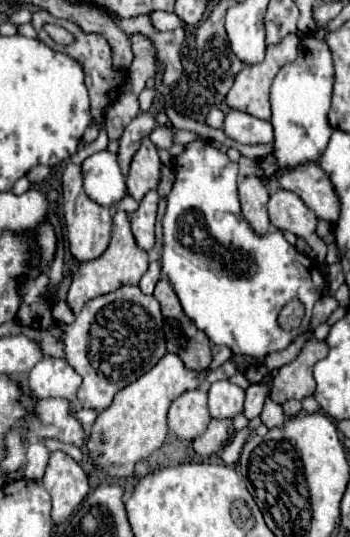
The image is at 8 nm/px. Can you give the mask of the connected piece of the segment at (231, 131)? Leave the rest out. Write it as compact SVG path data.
M229 111L225 117L223 131L227 137L247 145L273 143L273 125L269 121L257 119L243 111Z

